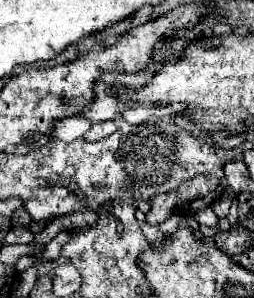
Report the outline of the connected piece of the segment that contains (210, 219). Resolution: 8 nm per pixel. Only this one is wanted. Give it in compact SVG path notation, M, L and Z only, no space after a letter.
M208 207L208 209L202 209L202 211L196 211L194 213L194 219L198 221L198 225L210 225L210 227L216 227L218 225L218 217L214 215L214 211Z

